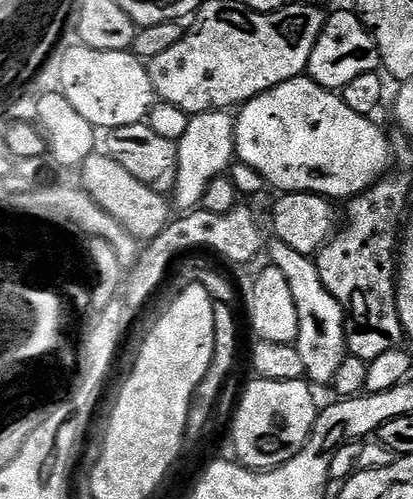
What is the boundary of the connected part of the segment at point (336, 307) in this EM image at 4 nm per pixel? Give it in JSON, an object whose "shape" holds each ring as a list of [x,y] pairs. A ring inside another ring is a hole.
{"shape":[[[276,239],[270,241],[269,252],[270,248],[270,263],[277,270],[281,270],[281,274],[285,274],[285,282],[289,282],[289,290],[293,290],[293,302],[297,302],[299,333],[295,339],[294,346],[301,354],[301,362],[305,366],[305,377],[315,386],[318,386],[318,384],[334,385],[337,370],[341,370],[343,360],[347,359],[349,355],[347,351],[347,330],[349,325],[344,310],[337,302],[337,298],[333,298],[333,294],[329,294],[329,290],[321,282],[321,274],[317,270],[312,257],[305,254],[297,254],[297,250],[293,250],[293,246],[285,246],[285,242]]]}

